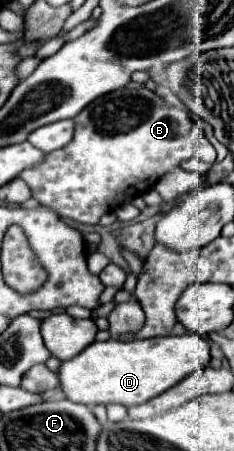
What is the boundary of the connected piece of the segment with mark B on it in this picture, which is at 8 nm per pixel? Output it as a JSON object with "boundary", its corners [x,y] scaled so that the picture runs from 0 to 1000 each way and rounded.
{"boundary":[[[615,193],[615,197],[504,197],[504,202],[479,202],[479,206],[462,206],[462,211],[436,211],[436,215],[419,215],[410,224],[393,224],[359,246],[342,246],[342,255],[316,259],[316,273],[325,273],[325,290],[316,290],[308,313],[299,313],[282,326],[205,339],[205,344],[188,348],[188,361],[171,361],[171,370],[137,370],[137,375],[120,375],[120,379],[94,379],[94,388],[85,388],[85,392],[120,406],[137,437],[145,437],[171,455],[222,459],[265,486],[291,481],[291,486],[316,486],[316,490],[333,490],[333,494],[410,499],[444,472],[462,472],[462,468],[479,468],[479,463],[496,459],[496,455],[479,455],[487,446],[504,446],[521,432],[607,432],[607,428],[624,428],[632,419],[650,419],[650,415],[667,410],[667,401],[675,401],[701,384],[718,384],[735,370],[769,366],[769,357],[846,348],[846,353],[863,353],[863,357],[880,357],[880,361],[915,361],[915,353],[923,353],[915,326],[906,326],[897,313],[872,304],[872,290],[863,290],[863,286],[838,290],[846,277],[821,268],[821,259],[812,259],[795,246],[778,246],[778,242],[752,242],[752,237],[709,233],[658,202],[641,202],[641,197],[624,197],[624,193]]]}

